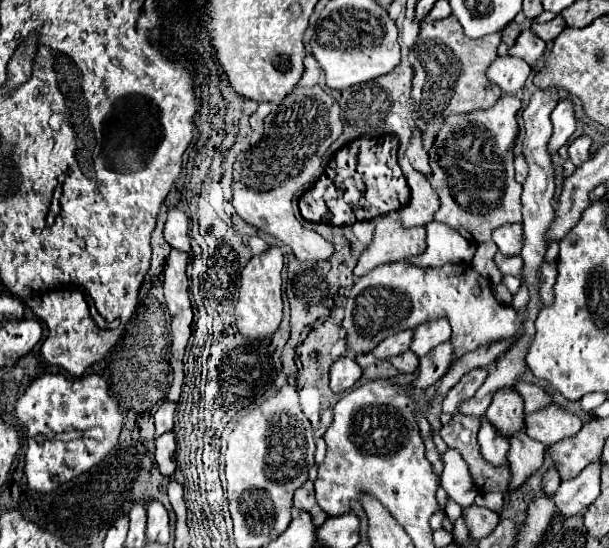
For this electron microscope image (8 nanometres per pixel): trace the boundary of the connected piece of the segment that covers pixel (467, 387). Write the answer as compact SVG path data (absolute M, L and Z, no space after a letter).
M477 368L477 370L467 372L467 374L459 380L459 384L455 384L455 386L447 392L447 396L445 396L445 400L443 400L443 412L457 414L457 406L459 406L463 400L471 398L471 396L479 390L481 382L485 382L485 378L487 378L487 368Z

